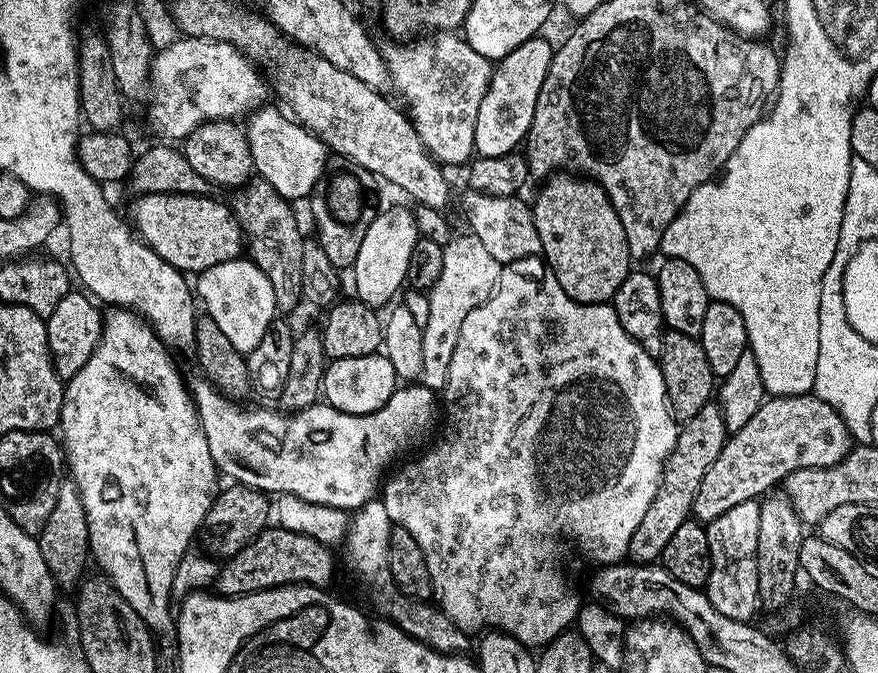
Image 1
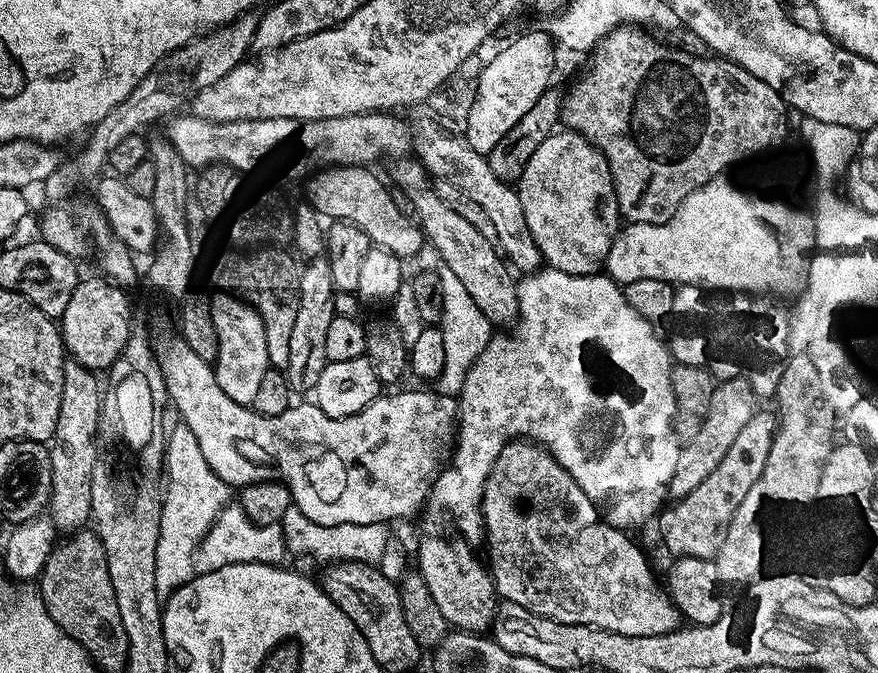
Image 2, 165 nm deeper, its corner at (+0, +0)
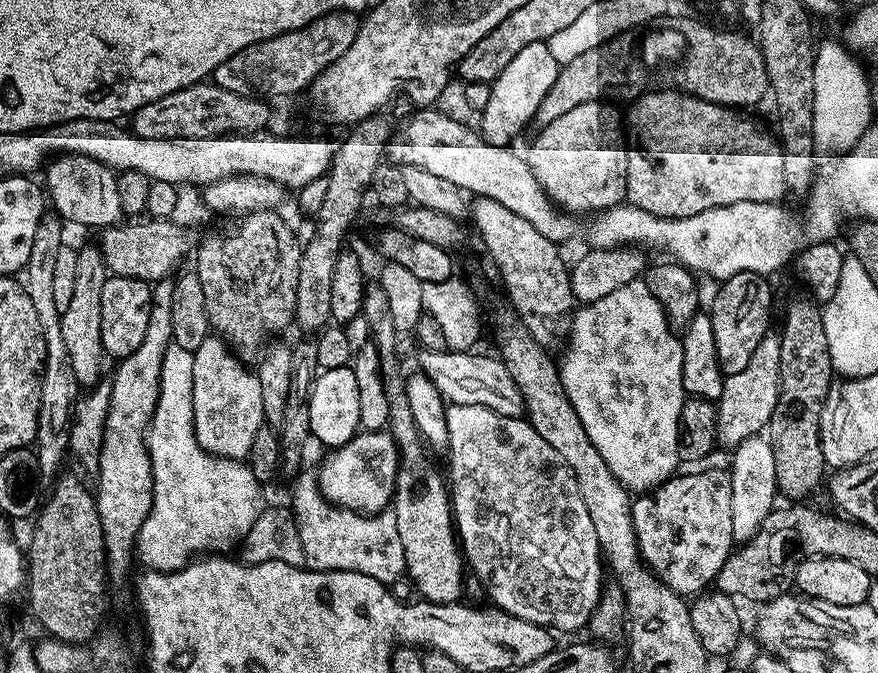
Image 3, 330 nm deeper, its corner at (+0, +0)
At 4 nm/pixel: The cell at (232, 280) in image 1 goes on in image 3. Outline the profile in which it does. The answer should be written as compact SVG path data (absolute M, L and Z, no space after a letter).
M209 334L202 346L192 353L194 358L194 430L198 442L211 456L221 456L223 460L243 461L250 446L254 446L254 434L265 427L262 410L262 386L255 371L247 368L245 361L232 351L221 337Z

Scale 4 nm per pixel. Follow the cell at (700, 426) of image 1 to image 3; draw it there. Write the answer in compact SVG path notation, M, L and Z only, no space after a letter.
M769 334L758 342L750 363L738 374L725 376L722 394L714 402L716 406L716 442L722 449L734 450L751 436L761 435L774 414L774 406L780 393L780 337Z

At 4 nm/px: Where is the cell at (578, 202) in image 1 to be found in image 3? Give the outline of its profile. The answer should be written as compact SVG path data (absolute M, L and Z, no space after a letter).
M603 99L582 102L567 114L554 118L535 134L532 149L526 152L534 178L546 190L557 208L568 214L592 212L599 214L616 204L625 203L628 146L622 116Z

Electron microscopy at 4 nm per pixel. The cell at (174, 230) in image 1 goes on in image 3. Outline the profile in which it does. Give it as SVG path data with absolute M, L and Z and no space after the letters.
M57 155L49 159L48 184L46 183L46 196L56 209L55 215L61 221L73 220L76 224L85 224L88 228L103 230L118 225L125 219L122 210L122 201L118 199L116 189L117 173L102 162L85 156Z

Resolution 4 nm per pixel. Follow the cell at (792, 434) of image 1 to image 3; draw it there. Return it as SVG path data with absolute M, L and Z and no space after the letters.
M727 471L680 475L637 495L632 502L632 517L645 564L670 590L688 598L705 591L715 581L734 551L730 526L732 482Z

